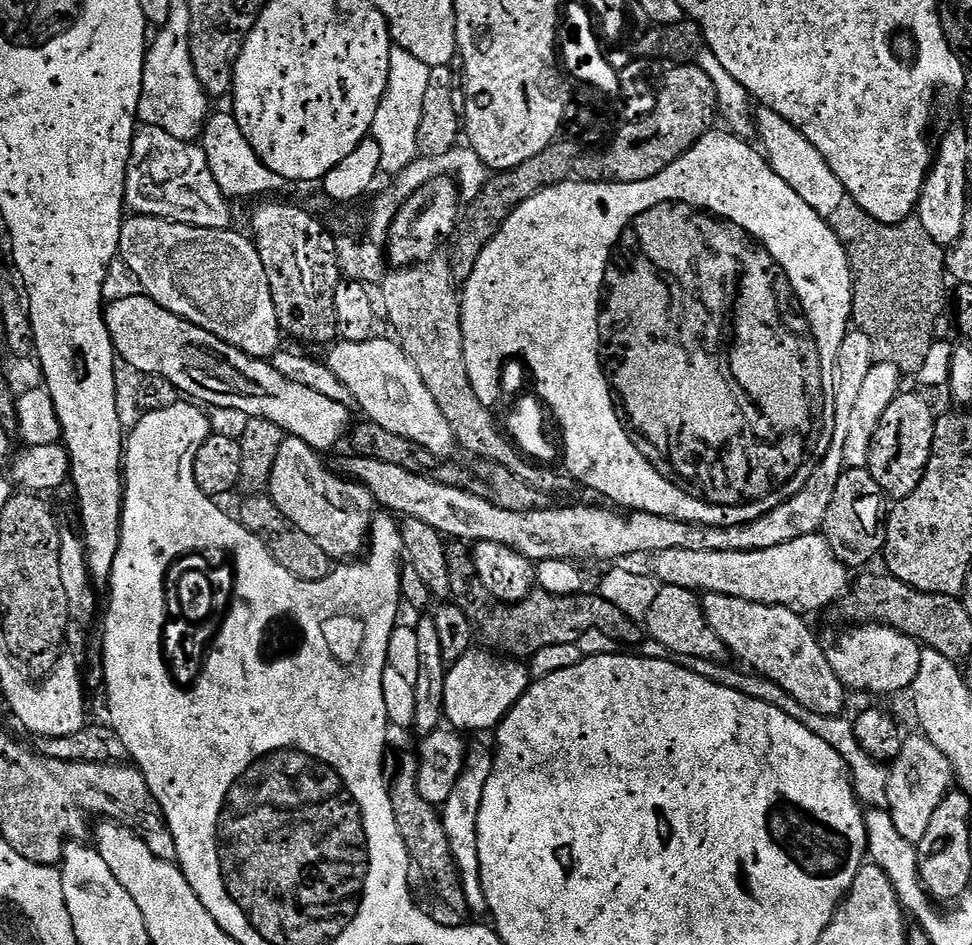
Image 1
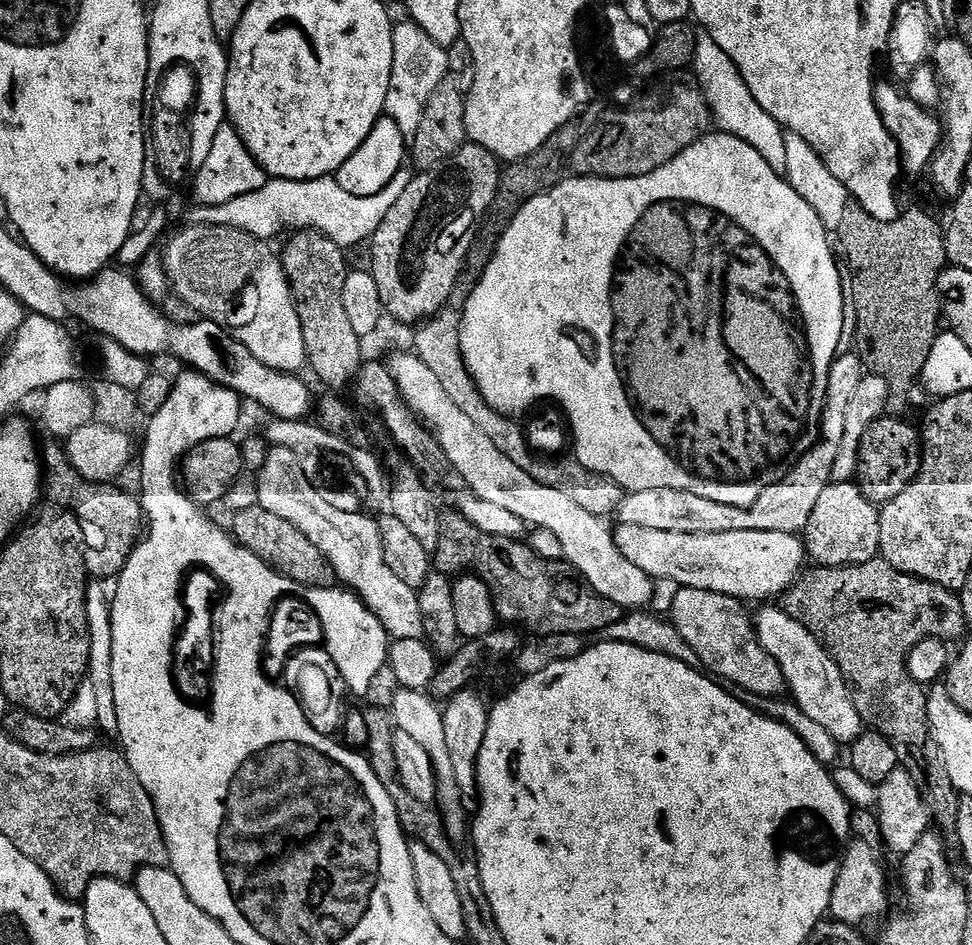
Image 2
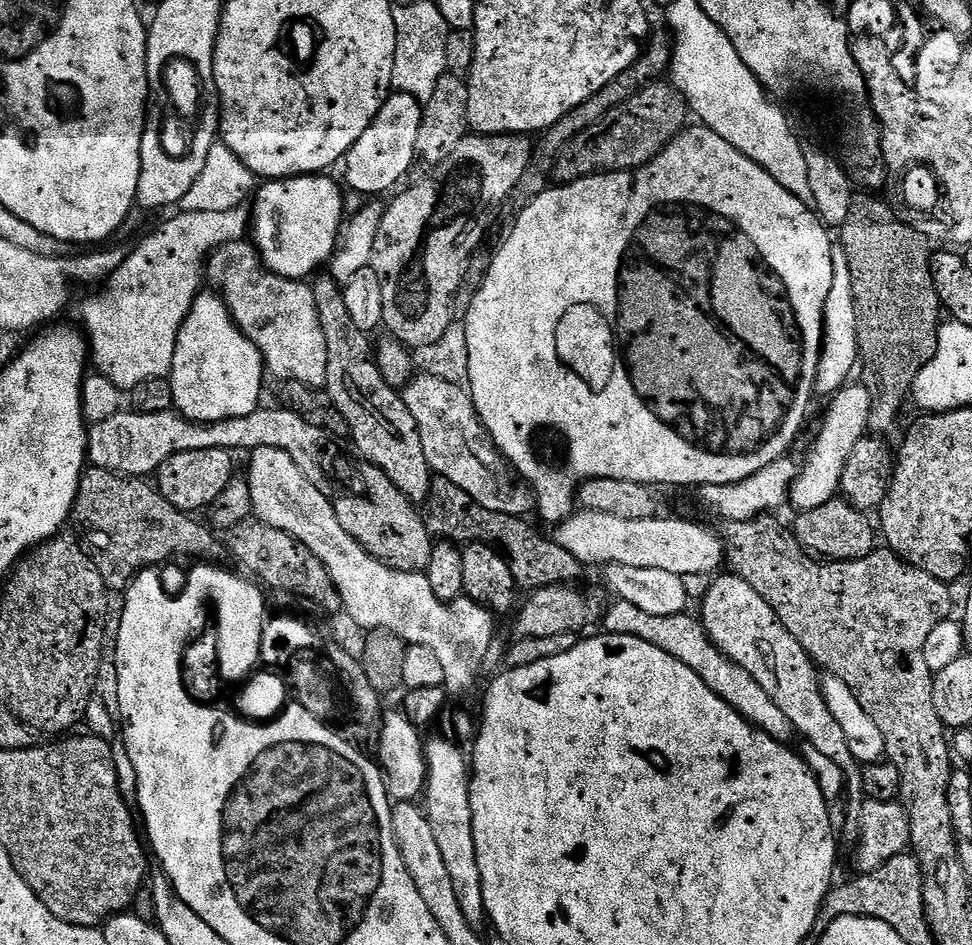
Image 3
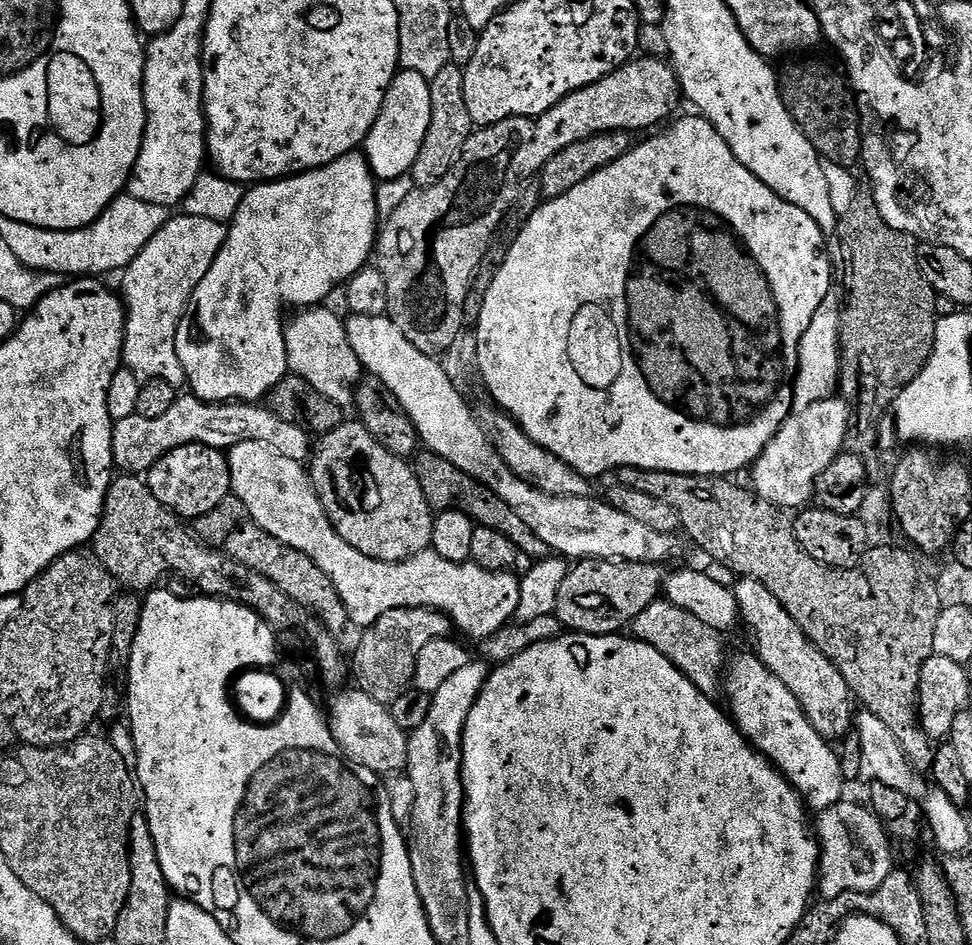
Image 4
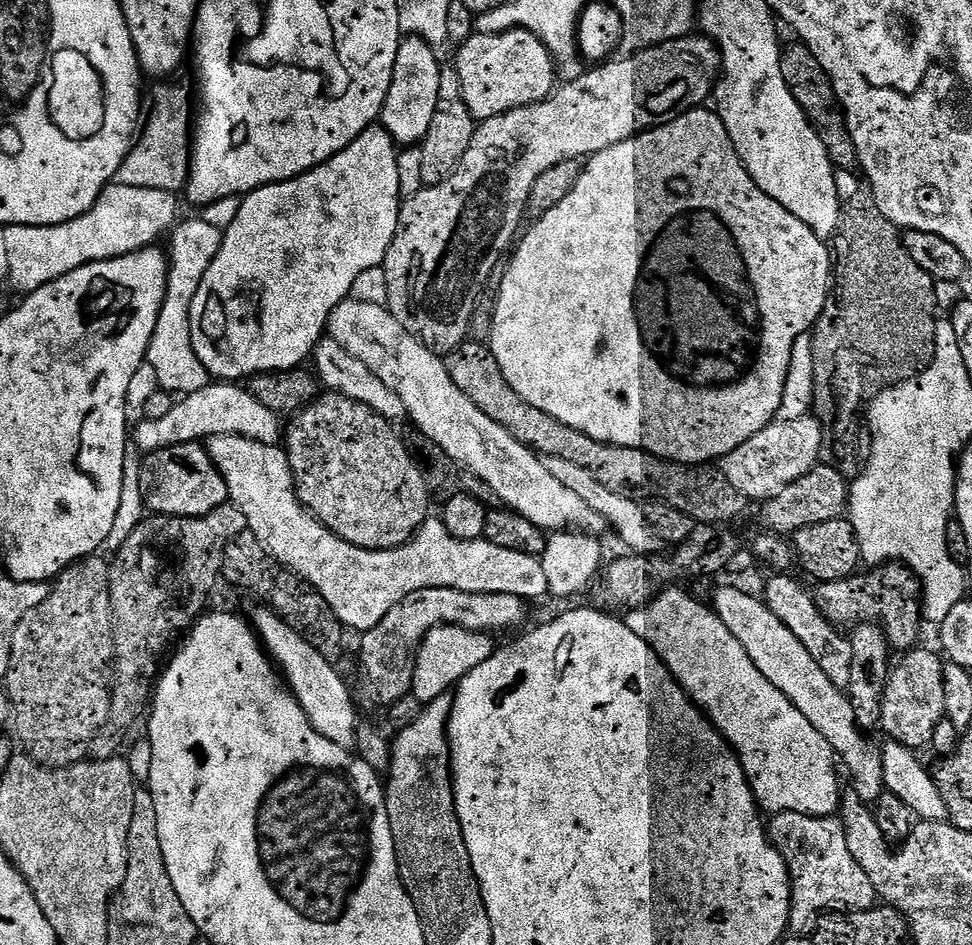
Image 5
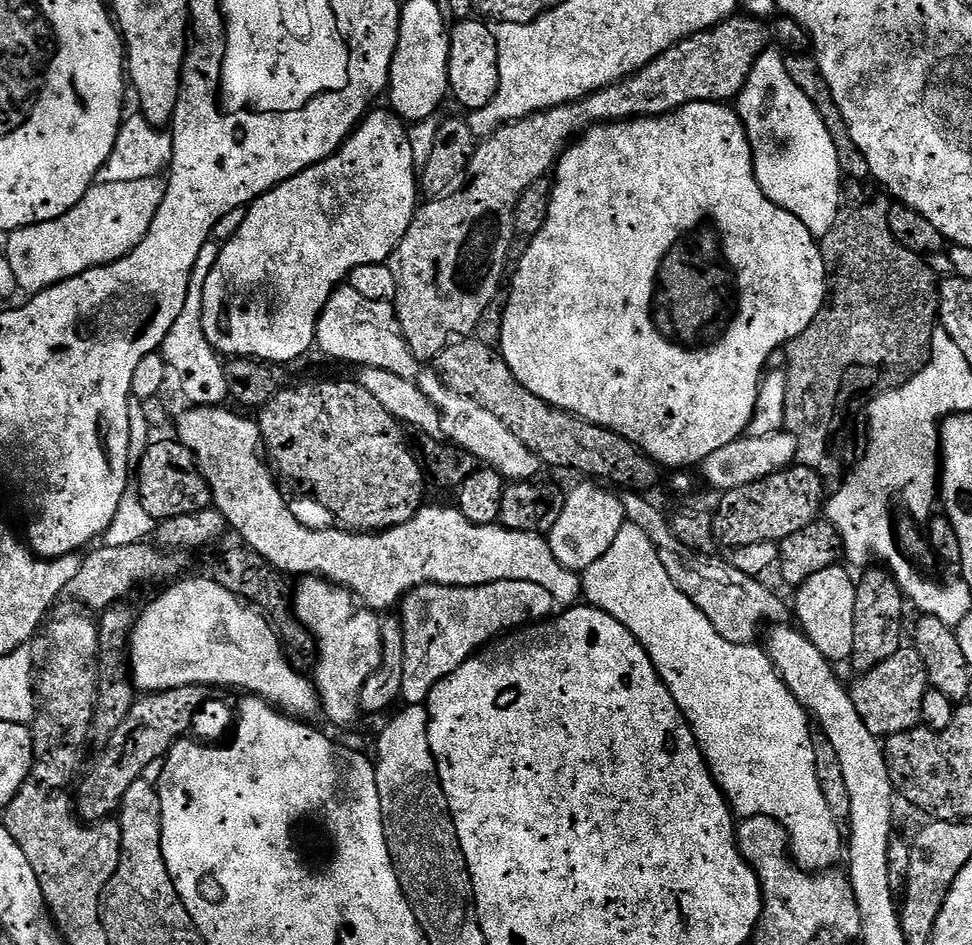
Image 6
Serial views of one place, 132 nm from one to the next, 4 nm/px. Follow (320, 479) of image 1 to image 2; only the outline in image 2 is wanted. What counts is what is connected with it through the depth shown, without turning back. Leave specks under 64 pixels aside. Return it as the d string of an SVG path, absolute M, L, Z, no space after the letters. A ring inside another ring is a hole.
M273 447L269 451L266 462L258 473L258 479L259 507L298 526L298 530L302 530L302 534L306 534L306 538L310 538L310 542L314 542L314 546L322 550L336 572L337 581L359 596L363 604L378 618L378 622L382 622L393 641L419 640L425 635L417 589L406 586L406 582L402 582L384 561L382 534L375 519L364 516L363 511L347 512L330 506L330 502L326 502L326 498L322 498L318 490L314 490L306 474L302 474L302 466L298 466L295 454L285 448Z

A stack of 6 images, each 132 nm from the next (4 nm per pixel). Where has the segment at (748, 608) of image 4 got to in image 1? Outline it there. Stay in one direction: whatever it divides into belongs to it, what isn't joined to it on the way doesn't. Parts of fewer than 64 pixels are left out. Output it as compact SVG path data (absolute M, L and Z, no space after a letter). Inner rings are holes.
M664 584L659 589L657 597L654 598L654 602L647 605L646 612L648 612L647 635L651 639L657 640L662 646L666 646L669 653L675 654L677 657L693 656L717 662L725 659L723 656L726 655L726 645L710 626L704 613L704 605L691 588Z

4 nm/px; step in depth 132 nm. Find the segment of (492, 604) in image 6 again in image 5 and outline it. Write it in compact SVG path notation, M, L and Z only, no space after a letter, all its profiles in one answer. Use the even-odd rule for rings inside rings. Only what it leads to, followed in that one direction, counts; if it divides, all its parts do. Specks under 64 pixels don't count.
M439 624L436 628L431 628L416 655L411 695L416 696L421 705L428 704L439 696L449 695L461 678L474 670L474 666L482 666L482 662L492 656L492 640L489 633L471 632L459 624Z

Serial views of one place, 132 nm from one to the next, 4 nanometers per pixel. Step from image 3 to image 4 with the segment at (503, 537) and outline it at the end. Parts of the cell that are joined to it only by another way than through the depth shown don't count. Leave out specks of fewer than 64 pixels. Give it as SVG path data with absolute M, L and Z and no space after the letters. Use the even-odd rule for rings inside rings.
M417 451L414 456L414 467L418 482L428 499L428 505L433 510L458 508L480 522L487 521L484 519L496 512L494 526L498 530L498 534L506 534L506 538L510 538L510 542L514 542L514 546L518 546L518 550L530 554L533 561L545 559L549 555L550 550L546 546L546 542L542 542L542 538L538 538L538 534L534 534L530 530L530 526L526 526L526 522L522 522L522 518L518 518L518 514L514 514L514 510L510 510L507 502L497 500L481 481L468 476L462 470L458 470L458 466L446 462L446 458L442 458L437 452Z

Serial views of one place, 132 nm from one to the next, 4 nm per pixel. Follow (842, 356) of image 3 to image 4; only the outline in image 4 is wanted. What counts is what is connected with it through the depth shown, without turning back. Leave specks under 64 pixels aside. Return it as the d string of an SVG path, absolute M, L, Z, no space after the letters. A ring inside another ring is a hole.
M837 291L828 292L826 298L811 319L809 329L802 336L799 343L799 366L797 368L796 380L793 384L792 409L801 413L815 403L827 400L831 392L837 387L840 379L840 366L842 353L840 351L841 313L843 312L843 301Z

